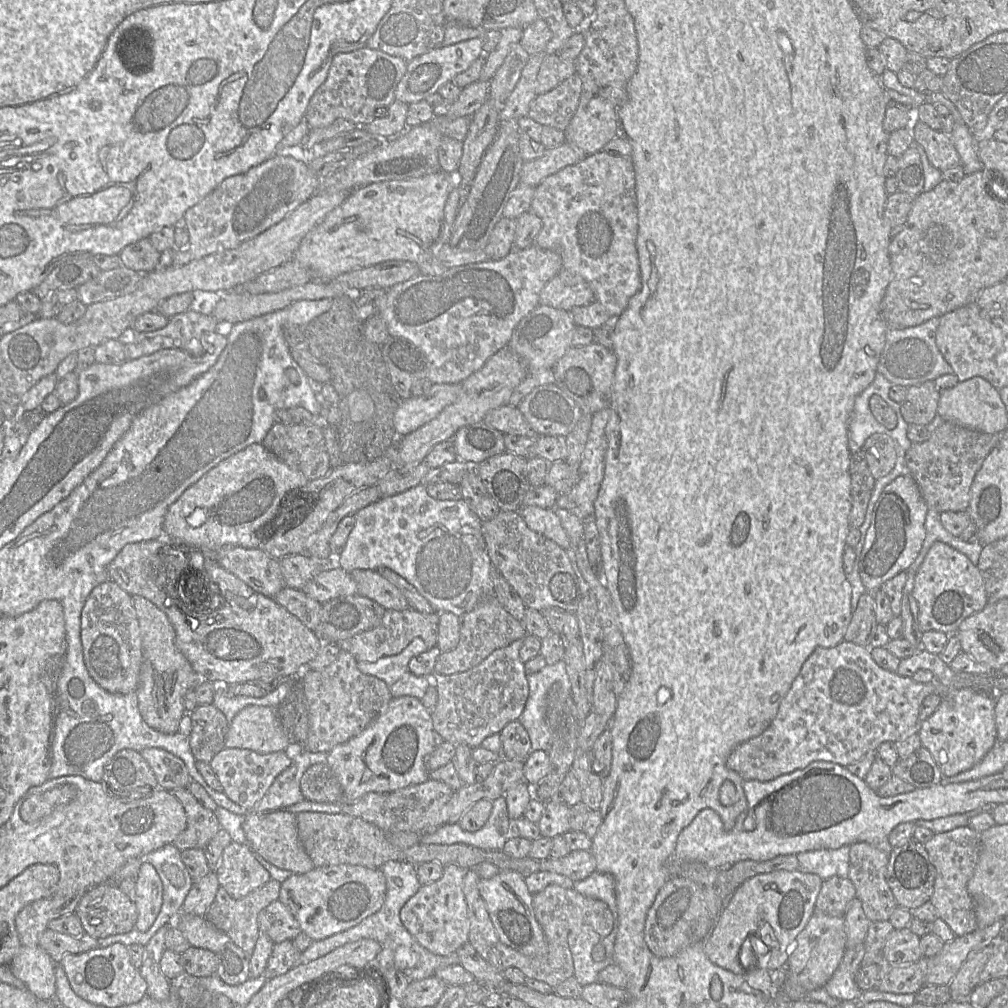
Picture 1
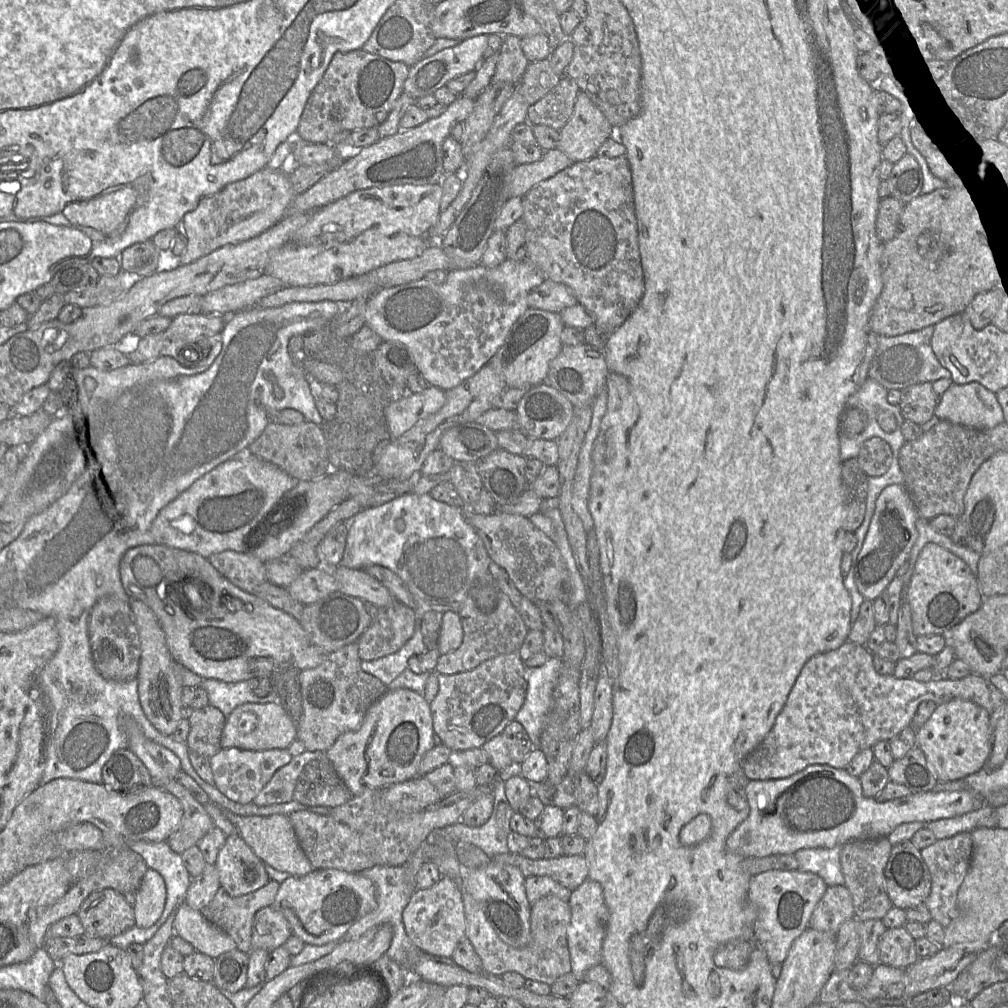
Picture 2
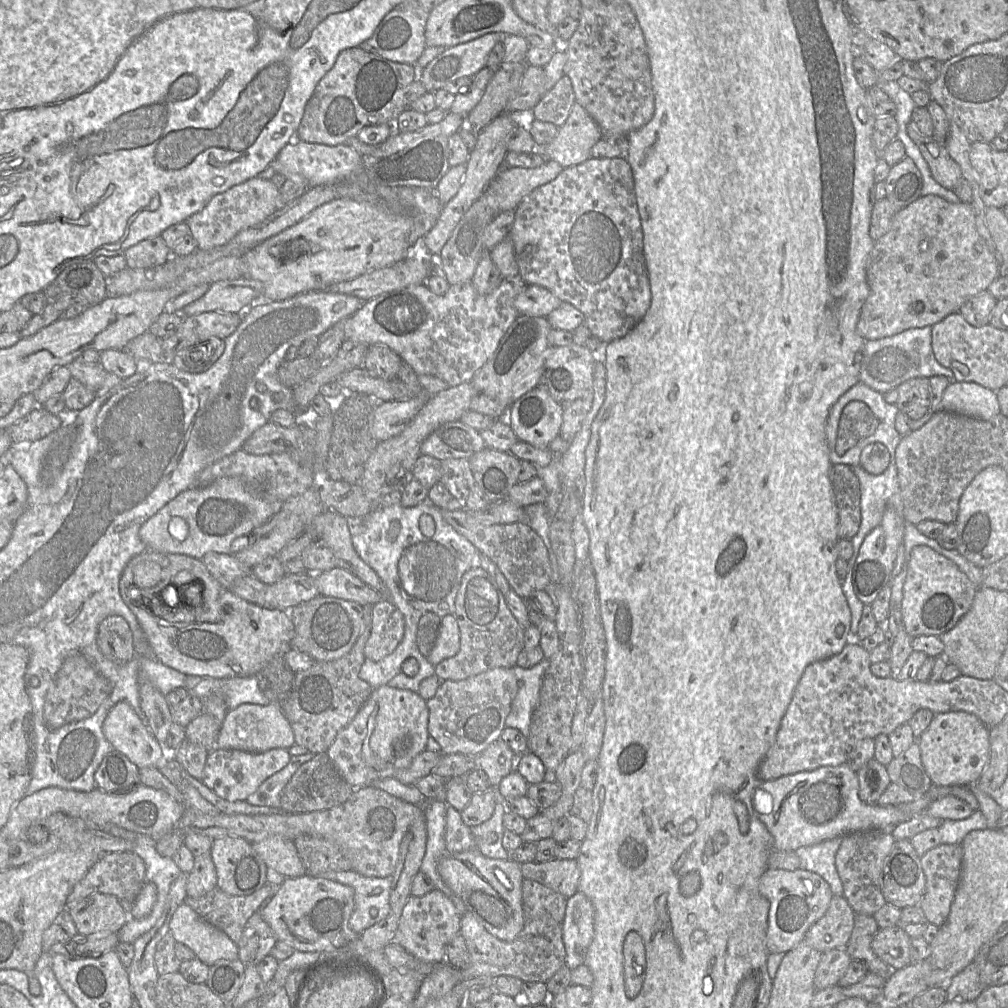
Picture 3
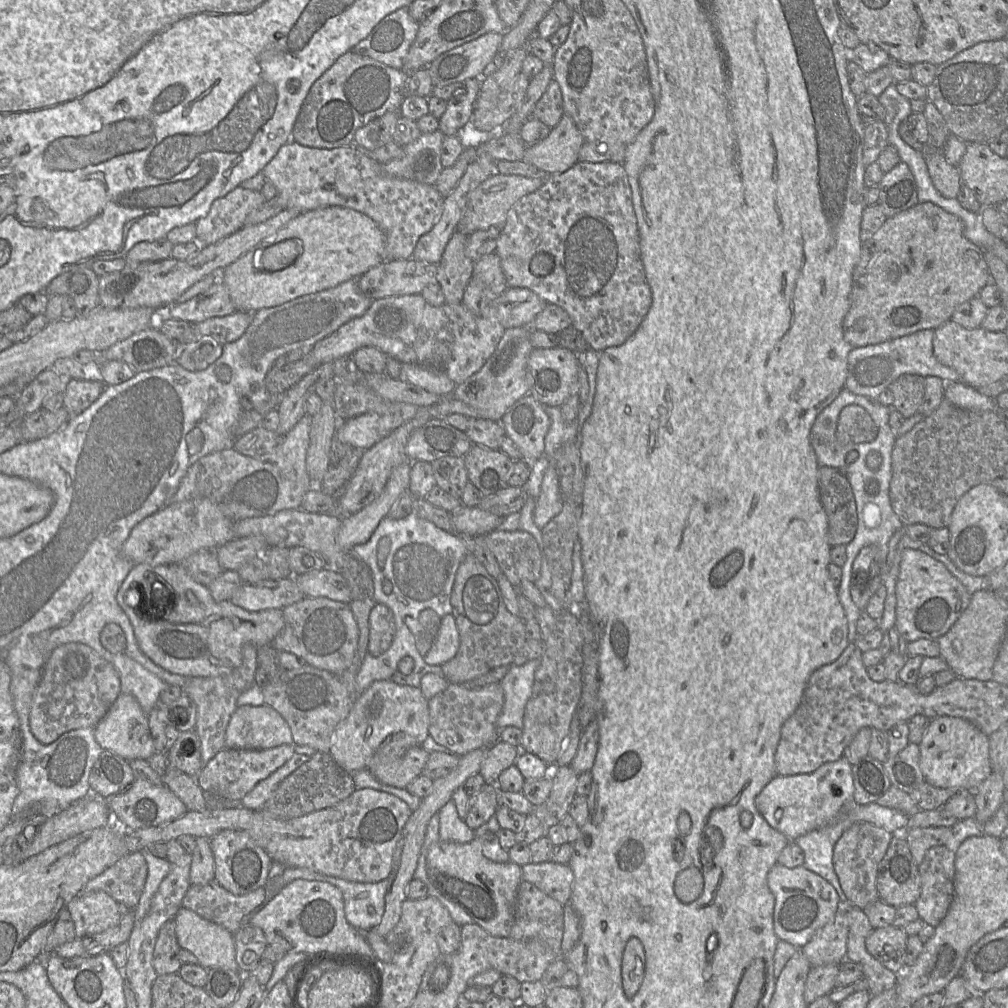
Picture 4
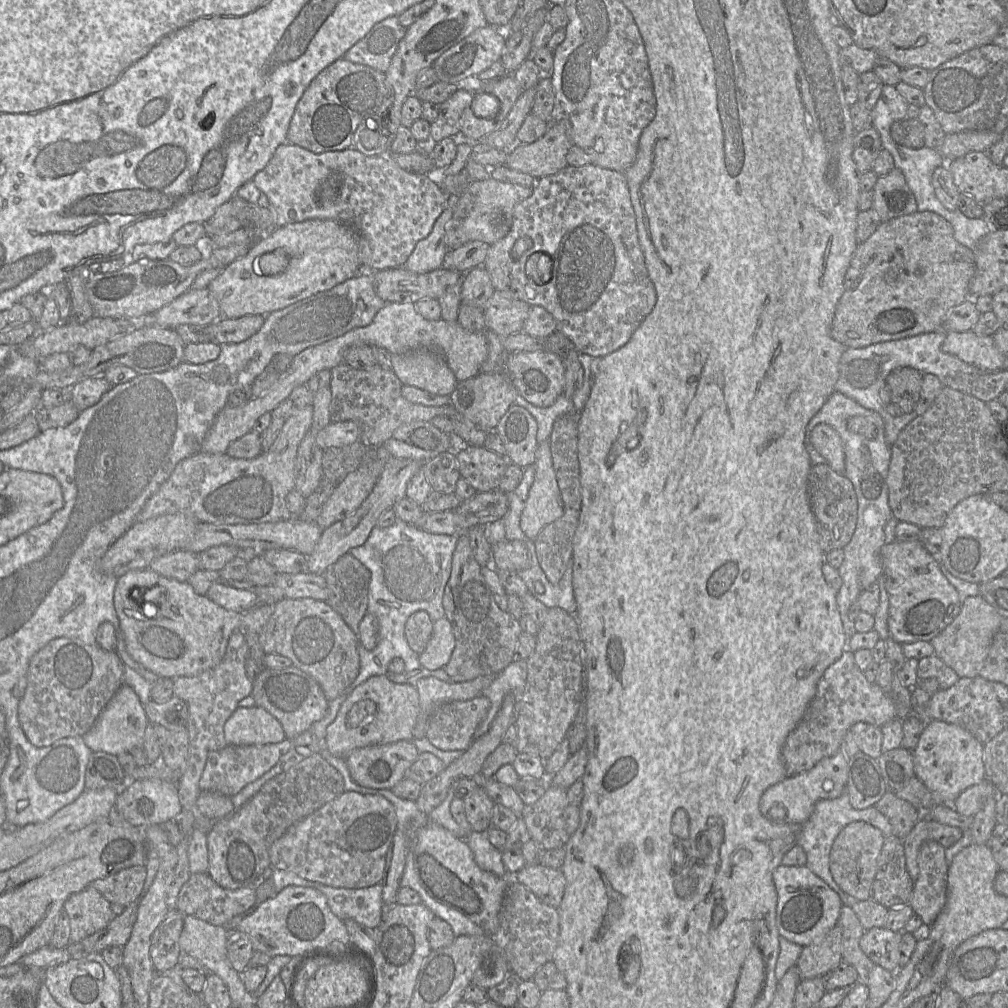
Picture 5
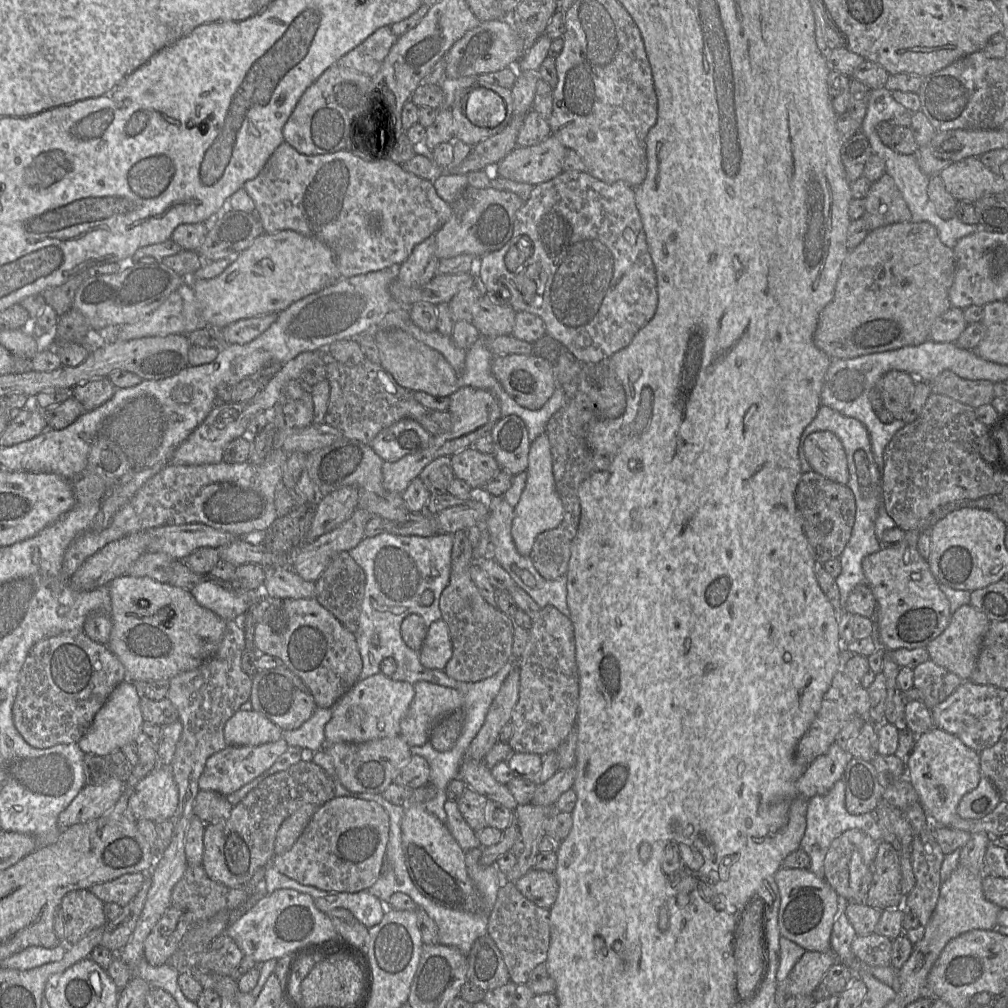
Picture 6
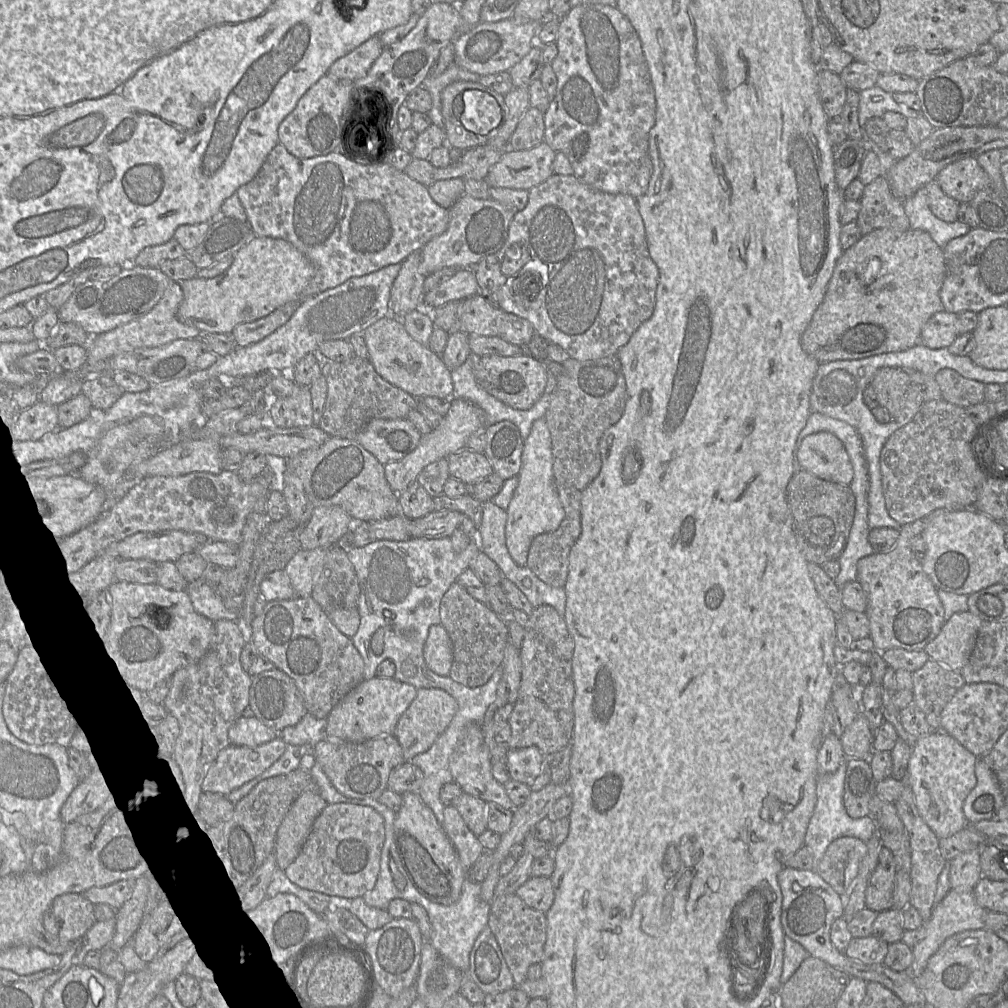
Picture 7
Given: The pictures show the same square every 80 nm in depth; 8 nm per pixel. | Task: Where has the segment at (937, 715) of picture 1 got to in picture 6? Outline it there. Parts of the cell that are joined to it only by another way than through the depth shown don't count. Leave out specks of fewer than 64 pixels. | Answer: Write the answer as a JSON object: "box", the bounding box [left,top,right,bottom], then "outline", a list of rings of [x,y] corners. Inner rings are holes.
{"box":[906,726,981,827],"outline":[[[935,726],[916,737],[906,765],[906,777],[918,793],[919,803],[934,826],[949,827],[957,817],[960,817],[957,814],[957,807],[961,798],[978,786],[981,776],[980,753],[967,747],[954,735]]]}

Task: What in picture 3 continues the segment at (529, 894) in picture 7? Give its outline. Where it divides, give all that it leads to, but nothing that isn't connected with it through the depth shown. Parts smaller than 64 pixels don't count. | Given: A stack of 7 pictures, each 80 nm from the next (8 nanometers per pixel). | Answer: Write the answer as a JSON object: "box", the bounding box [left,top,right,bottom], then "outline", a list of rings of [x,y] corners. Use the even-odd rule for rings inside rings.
{"box":[520,859,581,899],"outline":[[[576,859],[522,863],[520,869],[524,879],[534,880],[567,899],[578,891],[581,871]]]}

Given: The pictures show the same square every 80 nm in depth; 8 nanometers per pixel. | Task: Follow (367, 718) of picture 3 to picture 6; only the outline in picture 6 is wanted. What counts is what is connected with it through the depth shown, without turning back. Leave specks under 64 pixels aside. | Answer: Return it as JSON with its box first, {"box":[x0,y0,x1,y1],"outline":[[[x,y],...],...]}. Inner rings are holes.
{"box":[325,673,415,744],"outline":[[[378,673],[359,680],[332,707],[332,717],[325,726],[325,744],[365,743],[400,735],[400,723],[415,697],[414,685],[394,681]]]}

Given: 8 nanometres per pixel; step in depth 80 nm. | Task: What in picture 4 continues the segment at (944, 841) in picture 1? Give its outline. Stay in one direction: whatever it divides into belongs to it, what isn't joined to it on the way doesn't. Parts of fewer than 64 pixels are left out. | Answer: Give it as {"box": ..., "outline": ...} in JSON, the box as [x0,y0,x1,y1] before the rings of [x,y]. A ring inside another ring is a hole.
{"box":[914,845,955,927],"outline":[[[945,845],[928,849],[918,866],[921,893],[914,906],[919,918],[936,927],[946,916],[954,894],[955,852]]]}

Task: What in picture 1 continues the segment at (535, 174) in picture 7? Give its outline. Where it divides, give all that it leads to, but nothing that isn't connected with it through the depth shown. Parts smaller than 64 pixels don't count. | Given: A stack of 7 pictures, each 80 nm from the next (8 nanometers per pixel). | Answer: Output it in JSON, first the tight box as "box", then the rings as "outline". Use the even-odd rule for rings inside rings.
{"box":[564,82,619,156],"outline":[[[584,82],[577,110],[564,130],[565,142],[575,146],[586,156],[595,154],[619,134],[618,109],[598,93],[594,82]]]}

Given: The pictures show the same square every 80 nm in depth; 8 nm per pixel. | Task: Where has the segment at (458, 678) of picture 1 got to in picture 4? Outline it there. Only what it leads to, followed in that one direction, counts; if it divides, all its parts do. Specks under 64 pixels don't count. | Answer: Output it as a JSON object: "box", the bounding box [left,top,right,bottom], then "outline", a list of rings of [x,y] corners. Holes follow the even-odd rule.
{"box":[429,683,504,756],"outline":[[[450,683],[449,686],[430,700],[429,735],[450,752],[463,756],[478,748],[490,748],[500,740],[497,720],[504,705],[504,690],[500,683],[492,683],[478,689],[464,684]]]}

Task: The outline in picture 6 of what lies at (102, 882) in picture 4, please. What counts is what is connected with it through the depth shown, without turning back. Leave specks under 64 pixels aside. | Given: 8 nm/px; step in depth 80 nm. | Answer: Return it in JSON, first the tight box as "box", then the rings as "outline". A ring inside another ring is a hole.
{"box":[89,873,145,908],"outline":[[[145,873],[125,874],[112,881],[95,884],[89,890],[102,902],[116,903],[123,908],[137,895],[145,879]]]}

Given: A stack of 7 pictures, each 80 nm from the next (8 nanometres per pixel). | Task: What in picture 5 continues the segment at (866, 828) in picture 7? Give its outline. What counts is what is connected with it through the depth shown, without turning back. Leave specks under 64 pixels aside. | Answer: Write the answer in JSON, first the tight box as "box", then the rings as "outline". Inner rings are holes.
{"box":[797,789,893,907],"outline":[[[847,789],[834,799],[820,800],[816,803],[814,810],[809,819],[802,825],[797,838],[799,845],[806,854],[806,867],[824,881],[834,892],[839,896],[843,906],[850,907],[859,901],[852,896],[844,893],[834,881],[829,869],[830,852],[832,845],[839,833],[850,823],[863,821],[878,828],[884,837],[893,835],[892,826],[889,820],[878,811],[875,807],[869,807],[862,810],[857,810],[850,804],[849,794]]]}

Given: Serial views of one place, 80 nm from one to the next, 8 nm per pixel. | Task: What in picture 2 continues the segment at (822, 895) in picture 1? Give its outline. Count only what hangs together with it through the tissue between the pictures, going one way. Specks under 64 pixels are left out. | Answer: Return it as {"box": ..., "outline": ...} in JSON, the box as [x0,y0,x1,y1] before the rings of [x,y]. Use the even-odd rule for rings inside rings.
{"box":[809,885,854,934],"outline":[[[845,885],[828,886],[811,915],[809,927],[837,934],[841,925],[854,917],[848,888]]]}

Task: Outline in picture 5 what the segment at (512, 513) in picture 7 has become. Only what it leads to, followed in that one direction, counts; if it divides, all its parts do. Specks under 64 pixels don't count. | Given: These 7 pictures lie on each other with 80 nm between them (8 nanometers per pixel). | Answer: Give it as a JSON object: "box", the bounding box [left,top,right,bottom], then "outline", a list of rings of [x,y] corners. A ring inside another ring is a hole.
{"box":[520,440,564,541],"outline":[[[549,440],[538,444],[534,465],[535,479],[520,519],[521,530],[528,539],[533,541],[547,525],[564,514]]]}

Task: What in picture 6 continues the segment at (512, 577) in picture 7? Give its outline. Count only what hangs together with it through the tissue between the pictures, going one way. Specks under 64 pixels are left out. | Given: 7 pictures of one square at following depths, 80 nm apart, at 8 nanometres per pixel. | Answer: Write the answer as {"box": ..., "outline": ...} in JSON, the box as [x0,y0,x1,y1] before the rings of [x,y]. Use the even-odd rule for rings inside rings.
{"box":[482,496,546,582],"outline":[[[503,496],[486,497],[486,503],[489,515],[482,527],[487,530],[490,537],[491,554],[489,557],[492,557],[506,571],[513,571],[516,574],[512,568],[516,565],[546,582],[546,579],[533,566],[530,557],[522,556],[516,550],[511,535],[514,507],[508,504]]]}

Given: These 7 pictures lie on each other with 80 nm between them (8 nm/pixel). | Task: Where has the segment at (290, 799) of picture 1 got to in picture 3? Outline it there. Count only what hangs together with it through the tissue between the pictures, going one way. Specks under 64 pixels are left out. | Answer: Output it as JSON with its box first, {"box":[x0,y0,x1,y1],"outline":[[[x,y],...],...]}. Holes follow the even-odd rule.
{"box":[246,753,314,808],"outline":[[[314,753],[291,756],[290,762],[280,771],[266,779],[259,788],[251,794],[246,802],[255,806],[279,808],[281,794],[292,776],[301,765],[314,757]]]}

